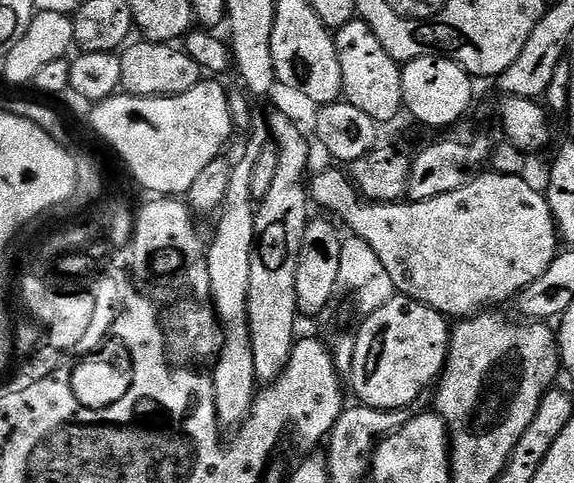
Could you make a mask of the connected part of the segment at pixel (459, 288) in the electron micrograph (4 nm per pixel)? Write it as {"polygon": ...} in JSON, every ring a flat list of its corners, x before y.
{"polygon":[[328,169,314,177,310,181,311,200,329,209,324,210,329,214,337,213,332,215,352,228,351,236,366,239,378,259,382,259,382,267,386,267,390,279,394,279,397,294,420,301,449,319,474,317,500,307,503,301,511,302,517,293,546,272,558,252,558,230,548,198,541,190,539,193,534,186,527,185,523,176,484,171,458,191,429,201,407,203,362,203,360,190,347,172]]}

